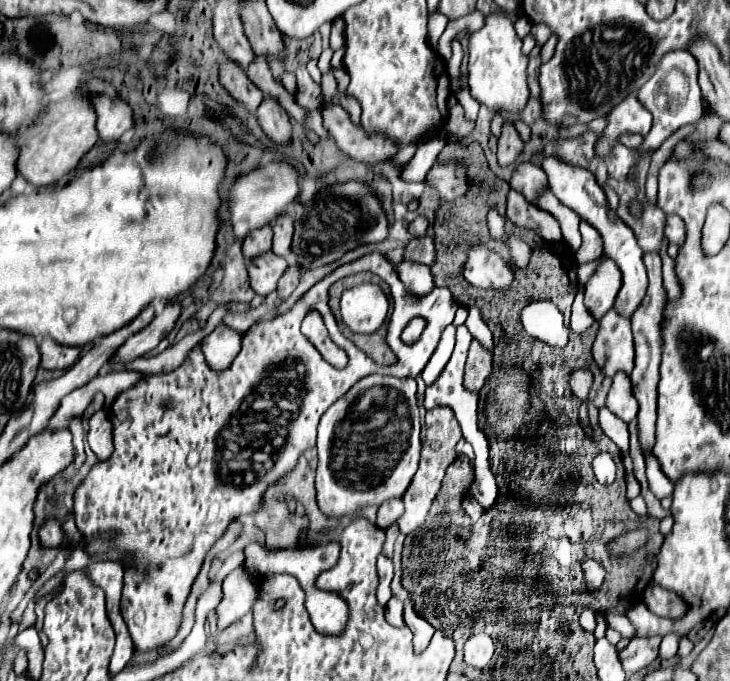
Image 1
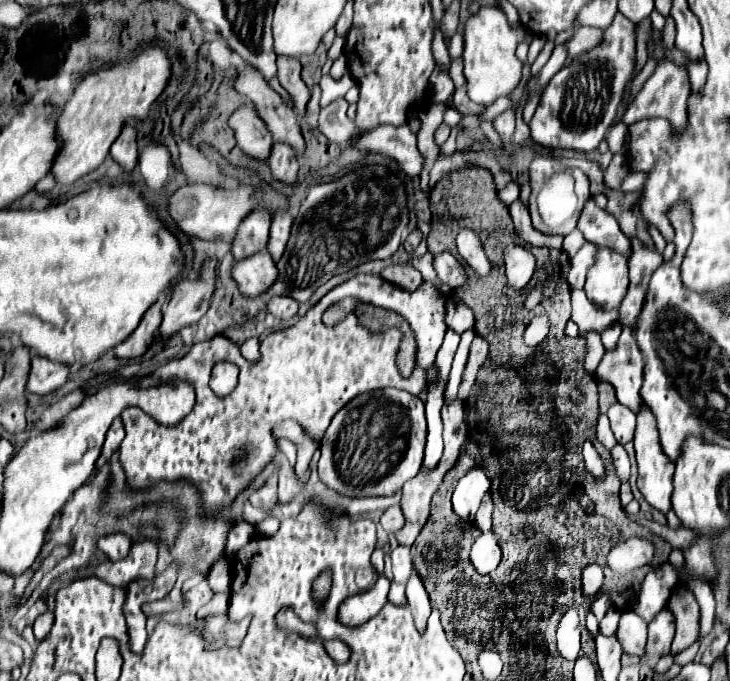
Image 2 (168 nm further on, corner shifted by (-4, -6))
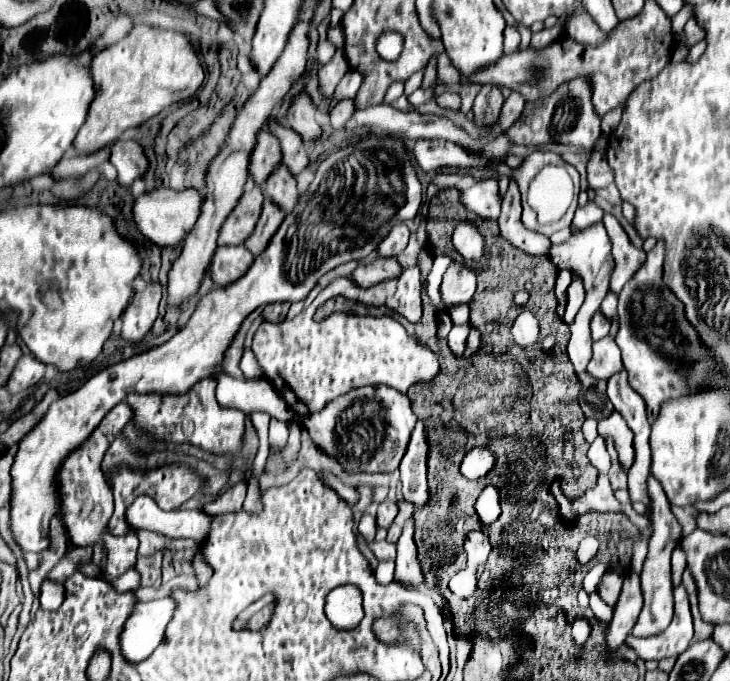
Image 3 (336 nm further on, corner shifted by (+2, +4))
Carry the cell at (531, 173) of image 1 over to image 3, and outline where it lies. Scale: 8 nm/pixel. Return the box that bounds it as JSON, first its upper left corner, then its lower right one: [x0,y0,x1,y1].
[459,180,501,220]

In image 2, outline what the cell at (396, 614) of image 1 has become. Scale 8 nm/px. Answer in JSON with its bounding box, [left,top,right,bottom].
[389,582,407,606]

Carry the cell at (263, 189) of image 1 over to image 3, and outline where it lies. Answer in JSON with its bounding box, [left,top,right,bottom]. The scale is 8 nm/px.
[133,188,201,246]

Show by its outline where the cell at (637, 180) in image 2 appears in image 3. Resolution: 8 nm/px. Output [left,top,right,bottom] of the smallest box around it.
[587,150,613,190]

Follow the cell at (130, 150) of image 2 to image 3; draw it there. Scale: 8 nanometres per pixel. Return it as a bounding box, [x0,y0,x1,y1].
[111,140,149,188]

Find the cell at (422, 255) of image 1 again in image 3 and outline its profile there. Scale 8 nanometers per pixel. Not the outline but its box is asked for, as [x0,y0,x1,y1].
[441,262,475,308]

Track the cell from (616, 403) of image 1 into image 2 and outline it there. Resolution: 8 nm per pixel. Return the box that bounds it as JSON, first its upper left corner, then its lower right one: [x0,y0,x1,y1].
[607,402,635,444]

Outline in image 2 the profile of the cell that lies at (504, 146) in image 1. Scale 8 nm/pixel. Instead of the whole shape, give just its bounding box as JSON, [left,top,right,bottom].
[493,110,515,144]

